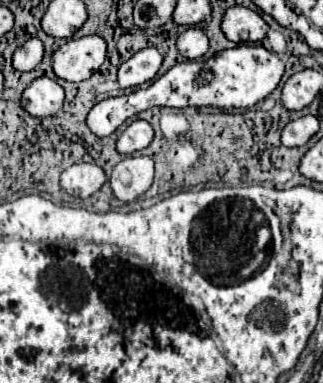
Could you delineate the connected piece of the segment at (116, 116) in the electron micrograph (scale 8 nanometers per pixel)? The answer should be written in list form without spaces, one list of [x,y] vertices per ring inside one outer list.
[[[241,44],[231,50],[217,52],[209,60],[185,60],[175,64],[169,72],[157,78],[147,88],[139,88],[127,96],[115,96],[101,100],[87,116],[87,124],[93,134],[105,138],[113,134],[127,118],[153,108],[187,108],[187,106],[217,106],[217,108],[251,108],[259,100],[267,98],[283,76],[283,62],[275,52],[255,44]]]

